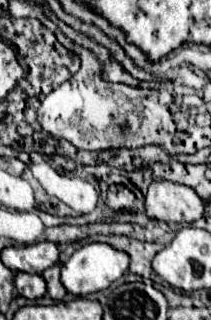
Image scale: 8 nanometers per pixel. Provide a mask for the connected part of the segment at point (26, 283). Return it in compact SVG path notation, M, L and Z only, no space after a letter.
M16 272L16 290L28 300L36 300L46 294L46 280L40 274Z

